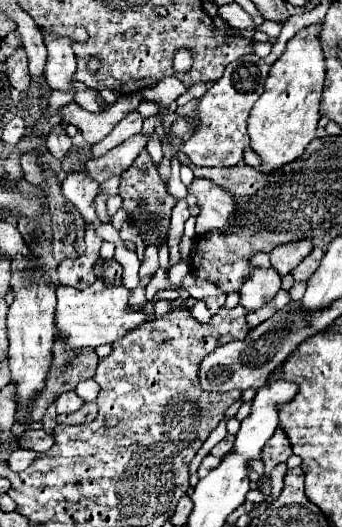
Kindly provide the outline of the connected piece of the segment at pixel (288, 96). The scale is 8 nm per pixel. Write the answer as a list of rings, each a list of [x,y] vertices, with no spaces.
[[[313,24],[289,40],[287,50],[271,66],[265,82],[265,92],[251,108],[247,130],[251,148],[261,158],[261,172],[275,172],[283,168],[283,164],[297,160],[305,152],[307,144],[317,138],[315,130],[321,118],[319,102],[325,80],[325,60],[317,38],[319,28],[319,24]]]

